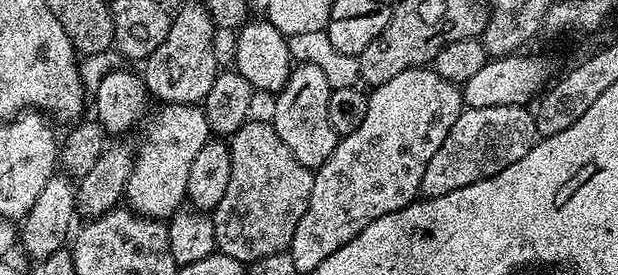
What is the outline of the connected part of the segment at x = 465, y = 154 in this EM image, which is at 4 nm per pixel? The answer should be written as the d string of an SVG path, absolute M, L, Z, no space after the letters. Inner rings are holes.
M522 105L465 108L458 119L454 119L454 127L450 127L446 139L442 139L442 147L438 147L430 163L426 163L420 193L424 197L450 195L450 191L490 179L506 171L510 163L518 163L537 140L536 118L531 108Z

